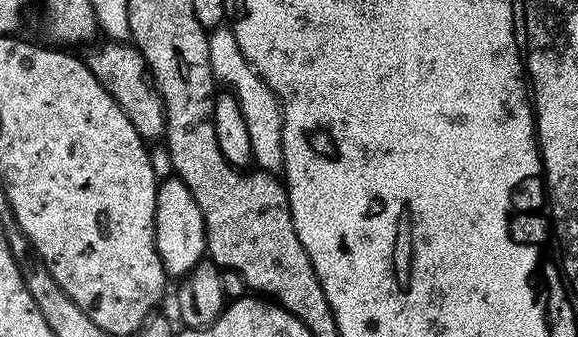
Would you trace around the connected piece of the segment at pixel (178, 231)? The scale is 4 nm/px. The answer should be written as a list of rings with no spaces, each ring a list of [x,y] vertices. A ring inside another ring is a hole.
[[[177,177],[162,180],[155,189],[155,248],[164,271],[171,277],[185,277],[205,259],[207,230],[201,209],[191,190]]]

